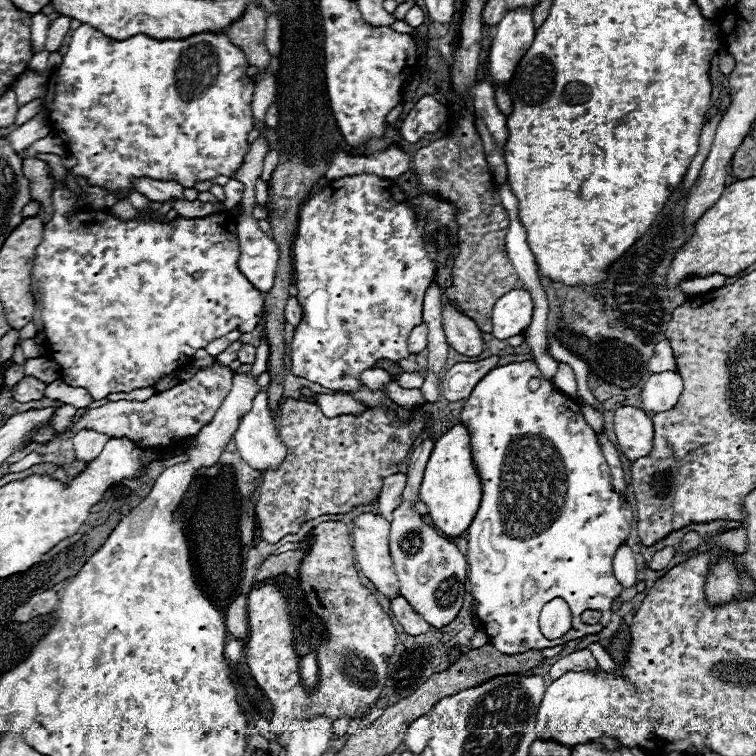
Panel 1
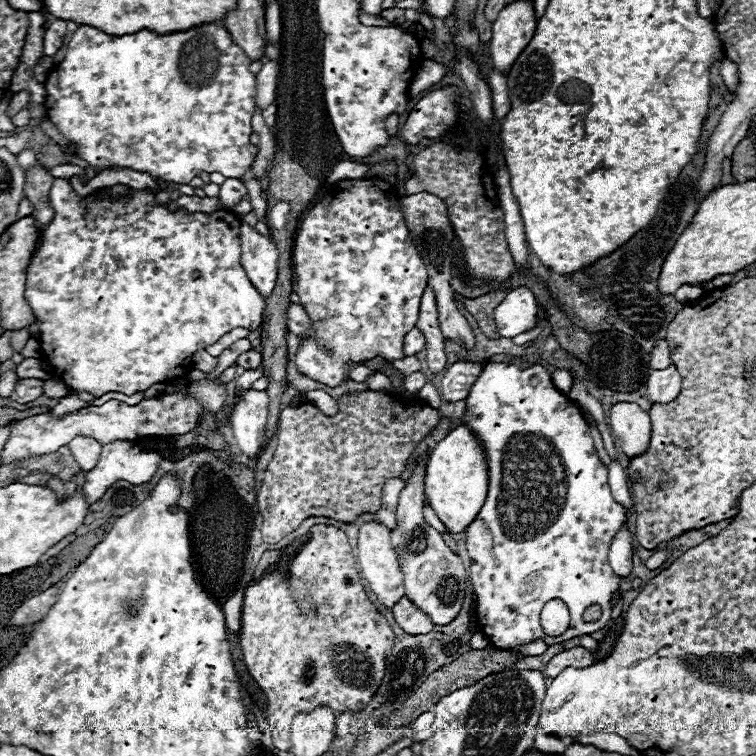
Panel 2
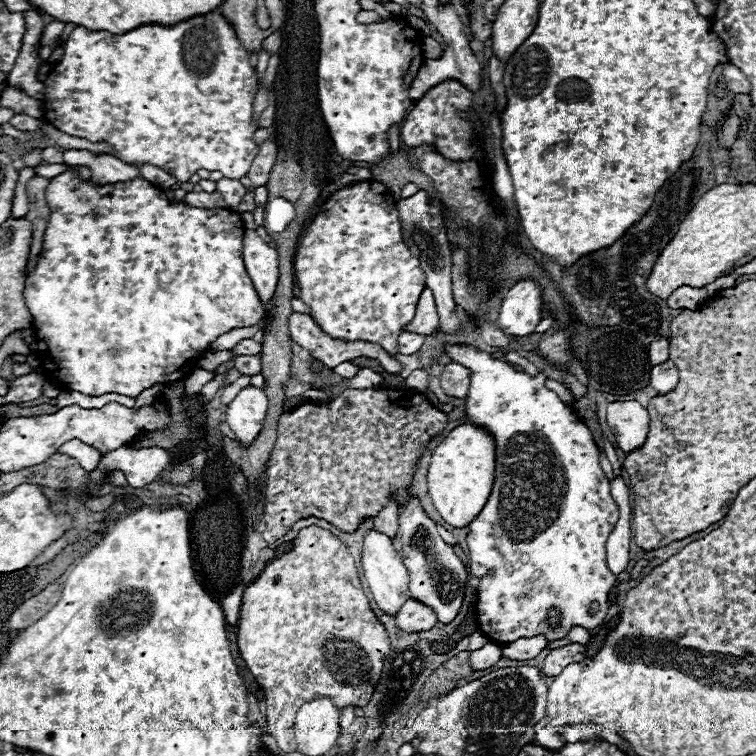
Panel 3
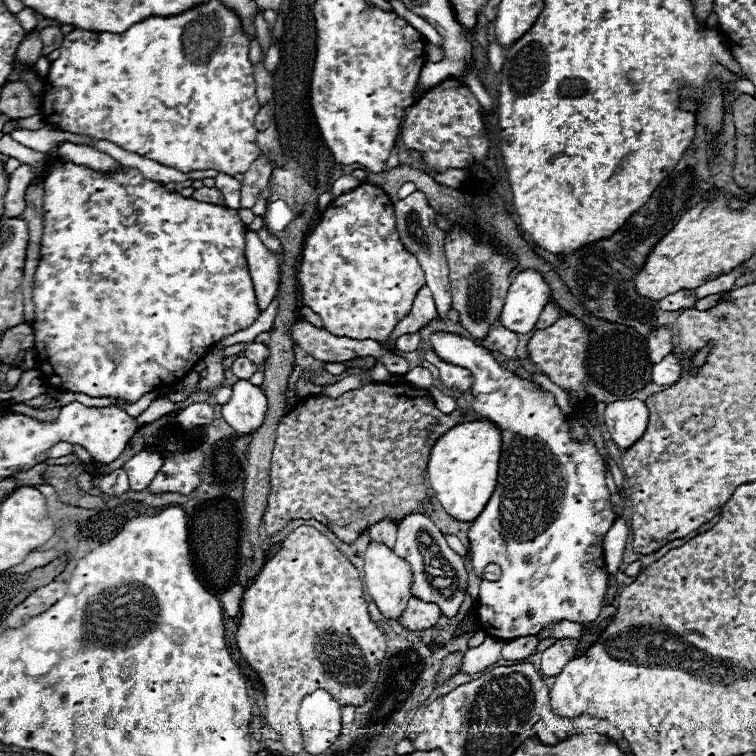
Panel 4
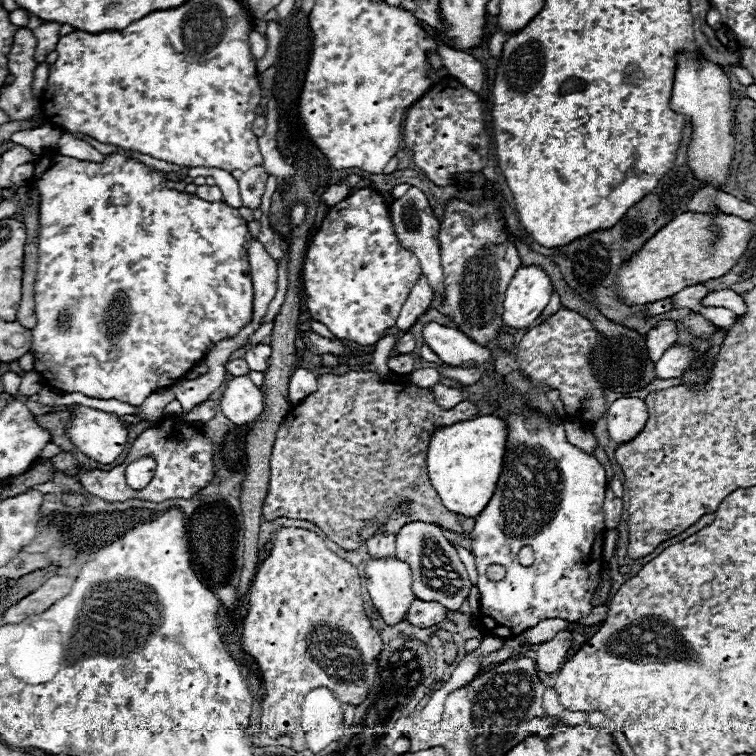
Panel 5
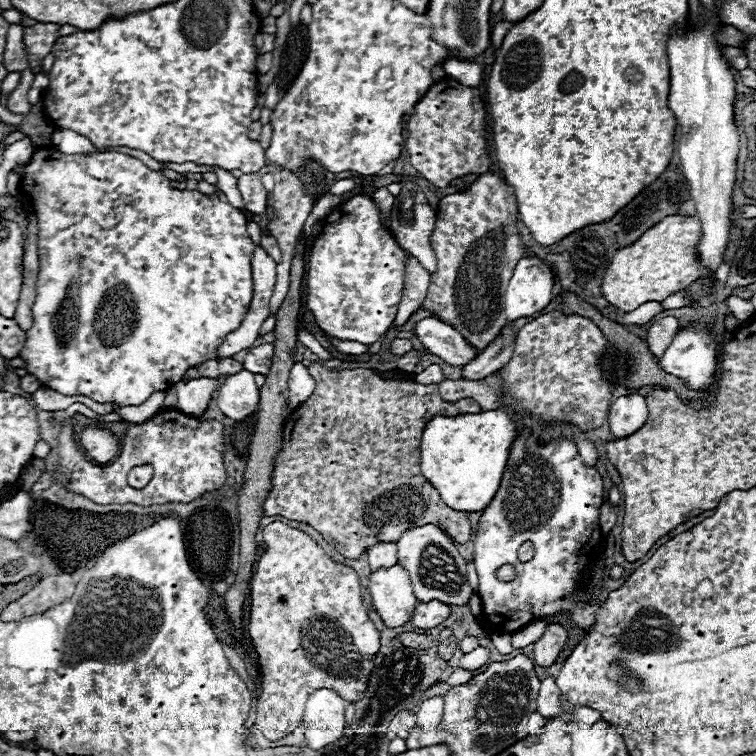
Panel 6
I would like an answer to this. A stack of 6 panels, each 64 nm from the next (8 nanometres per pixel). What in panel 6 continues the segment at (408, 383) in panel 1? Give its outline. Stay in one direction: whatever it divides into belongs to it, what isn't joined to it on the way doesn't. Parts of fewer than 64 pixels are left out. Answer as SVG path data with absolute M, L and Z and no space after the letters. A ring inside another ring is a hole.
M436 364L428 366L428 368L426 368L424 372L420 372L420 374L414 374L414 382L418 382L418 384L438 384L438 382L442 382L442 380L444 380L442 368L436 366Z

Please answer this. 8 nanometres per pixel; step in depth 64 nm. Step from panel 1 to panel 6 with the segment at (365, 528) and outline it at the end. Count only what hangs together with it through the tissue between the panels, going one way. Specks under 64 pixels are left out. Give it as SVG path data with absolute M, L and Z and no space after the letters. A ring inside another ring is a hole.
M400 564L372 570L368 576L368 592L372 606L388 628L404 626L418 602L412 592L408 570Z

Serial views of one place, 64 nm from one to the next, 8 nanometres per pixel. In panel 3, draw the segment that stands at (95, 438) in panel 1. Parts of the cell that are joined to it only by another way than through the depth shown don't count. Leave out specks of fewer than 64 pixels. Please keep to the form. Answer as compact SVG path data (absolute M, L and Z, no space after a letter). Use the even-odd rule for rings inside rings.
M70 440L70 442L62 444L62 446L58 448L58 452L76 458L78 464L80 464L86 472L92 472L92 470L98 466L98 462L100 462L100 452L98 452L94 446L88 446L88 444L84 444L84 442L80 442L80 440Z

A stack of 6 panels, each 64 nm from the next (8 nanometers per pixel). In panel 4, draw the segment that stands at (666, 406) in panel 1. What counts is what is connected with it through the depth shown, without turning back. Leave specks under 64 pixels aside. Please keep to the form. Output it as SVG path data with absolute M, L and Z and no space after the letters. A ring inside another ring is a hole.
M668 354L660 364L652 366L652 382L658 386L672 386L676 376L680 376L680 362L674 354Z

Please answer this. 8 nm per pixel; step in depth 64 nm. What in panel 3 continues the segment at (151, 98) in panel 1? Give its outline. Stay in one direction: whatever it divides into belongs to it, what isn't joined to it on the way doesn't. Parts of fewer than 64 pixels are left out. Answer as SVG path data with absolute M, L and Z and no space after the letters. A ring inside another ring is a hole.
M214 10L206 16L198 16L198 18L180 22L176 26L146 24L146 26L140 26L140 28L130 30L126 34L110 34L104 30L88 30L84 26L78 26L66 42L66 50L64 50L62 60L52 68L52 72L48 74L48 78L44 82L44 86L46 86L44 116L50 124L54 124L64 134L70 134L76 138L86 138L88 142L108 142L114 148L112 156L116 156L118 160L122 160L126 164L138 162L138 164L158 166L158 168L166 170L168 174L176 176L180 182L188 182L190 176L196 174L200 168L206 168L210 172L218 170L226 178L240 180L242 176L248 174L252 160L258 154L258 144L254 144L254 140L252 140L252 136L256 132L256 126L252 122L252 108L254 108L254 96L258 90L258 78L256 78L256 72L252 70L248 58L250 58L250 54L238 42L234 28L224 20L224 16L218 10Z

